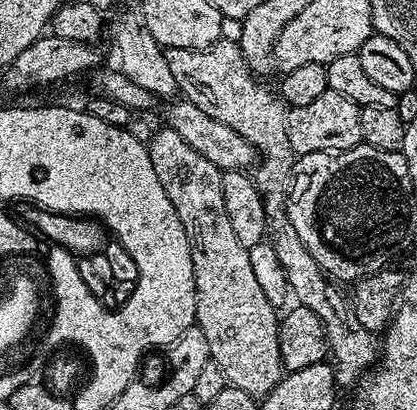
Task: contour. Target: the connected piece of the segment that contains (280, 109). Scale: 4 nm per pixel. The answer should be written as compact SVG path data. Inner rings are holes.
M220 39L210 48L167 48L165 53L169 69L178 83L177 91L185 99L200 106L200 110L204 110L208 118L216 118L216 122L232 126L232 130L236 130L236 134L240 134L244 142L253 146L261 160L263 156L262 165L260 160L252 175L256 190L264 202L268 236L276 257L287 274L289 291L294 300L298 299L295 301L301 307L312 310L312 314L316 314L316 318L324 322L326 346L334 365L335 385L339 389L353 389L374 367L380 355L380 344L375 333L364 330L363 324L356 319L351 297L347 293L345 296L338 289L341 287L331 283L316 258L308 254L304 242L296 238L296 230L292 230L290 220L286 217L286 203L290 197L290 182L296 156L288 142L287 105L258 81L261 79L251 72L238 43Z

